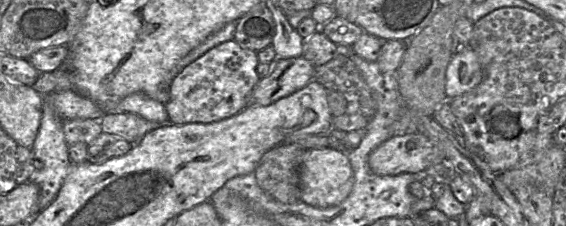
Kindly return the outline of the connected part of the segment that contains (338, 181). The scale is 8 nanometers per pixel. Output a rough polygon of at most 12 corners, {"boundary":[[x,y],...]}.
{"boundary":[[309,149],[299,169],[300,200],[340,204],[354,173],[347,152]]}

